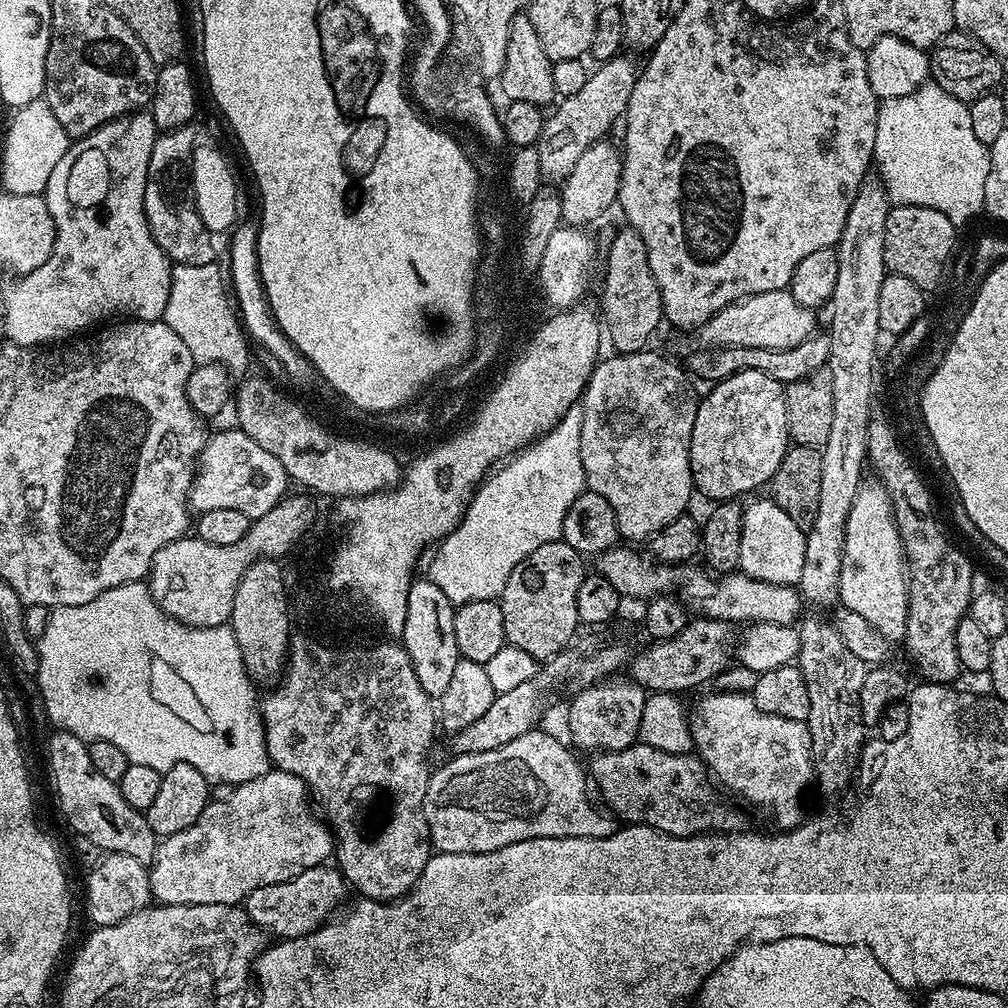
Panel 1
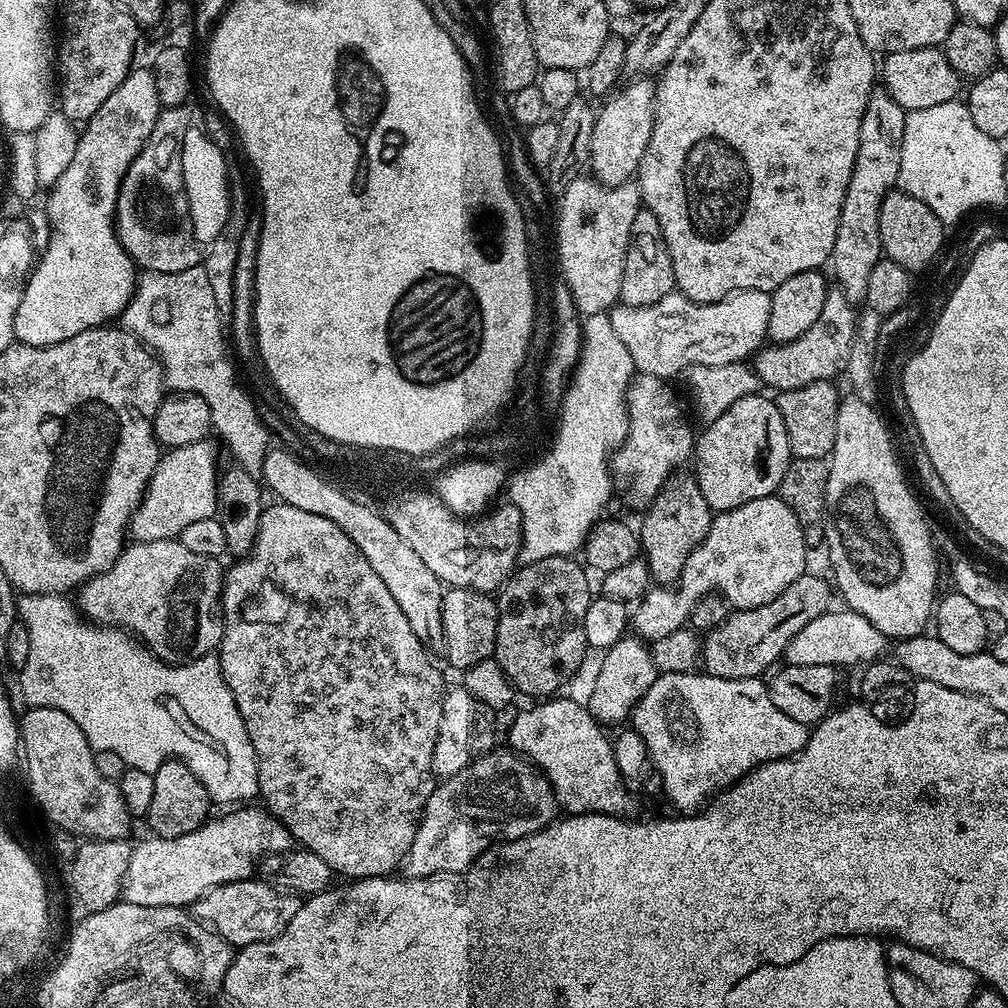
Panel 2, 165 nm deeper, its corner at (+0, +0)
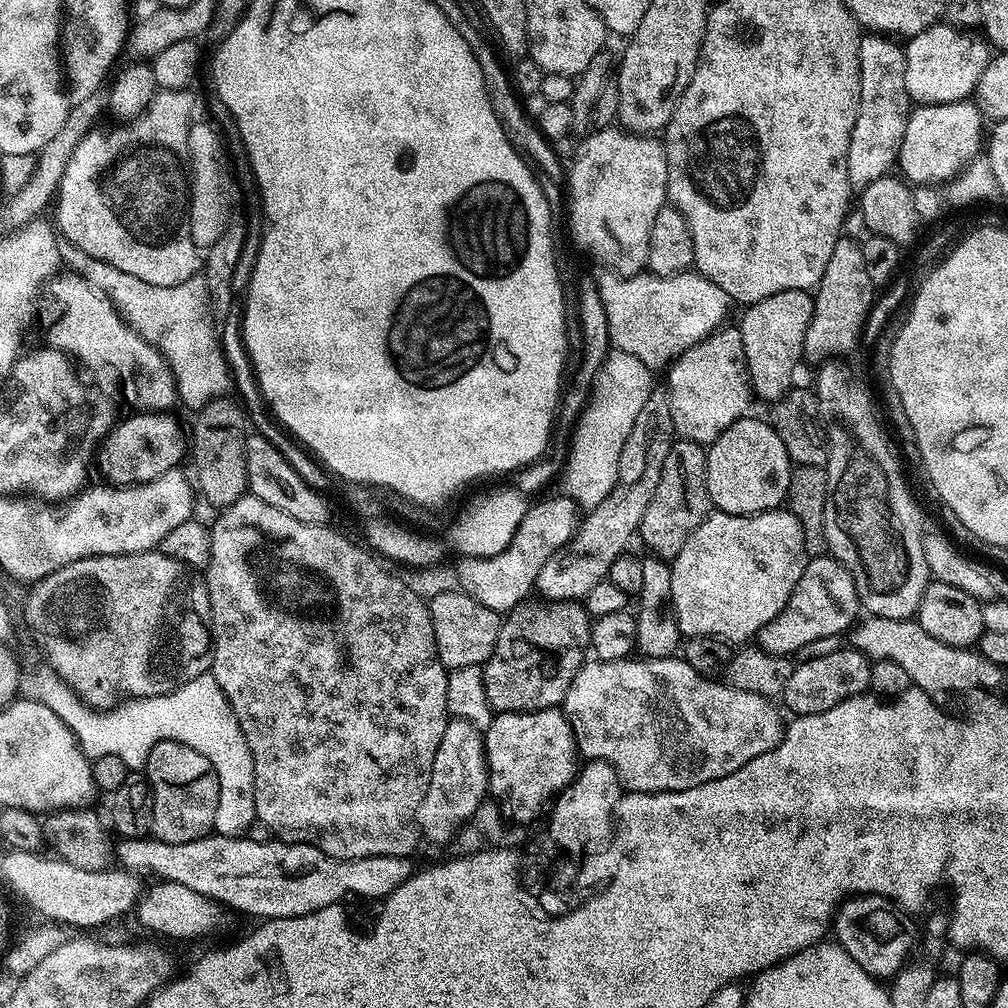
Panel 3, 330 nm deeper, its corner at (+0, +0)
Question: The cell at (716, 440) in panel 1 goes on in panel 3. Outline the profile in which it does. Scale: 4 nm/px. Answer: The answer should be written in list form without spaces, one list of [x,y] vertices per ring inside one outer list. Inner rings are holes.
[[[749,414],[735,420],[712,444],[707,445],[706,486],[713,509],[734,514],[753,516],[759,512],[779,509],[787,501],[790,474],[794,467],[782,446],[782,438],[772,429],[767,419],[755,420]]]

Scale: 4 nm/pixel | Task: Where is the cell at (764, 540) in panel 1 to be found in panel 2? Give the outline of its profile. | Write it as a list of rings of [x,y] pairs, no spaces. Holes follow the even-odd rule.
[[[779,495],[758,498],[754,502],[746,502],[746,506],[738,506],[729,512],[719,513],[713,519],[710,530],[704,541],[690,554],[680,579],[675,586],[652,586],[635,601],[630,612],[630,628],[637,637],[646,642],[664,638],[674,630],[685,627],[689,623],[697,601],[708,593],[719,593],[733,609],[753,608],[769,604],[790,582],[805,575],[810,549],[804,542],[804,535],[798,526],[798,518],[794,518],[794,510],[786,506]]]

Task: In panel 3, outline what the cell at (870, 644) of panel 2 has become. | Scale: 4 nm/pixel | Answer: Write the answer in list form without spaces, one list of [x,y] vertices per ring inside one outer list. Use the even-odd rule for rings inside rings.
[[[868,616],[851,629],[851,636],[851,647],[857,648],[862,655],[873,662],[877,660],[898,662],[898,666],[902,666],[902,670],[910,674],[913,685],[929,694],[937,694],[936,692],[972,694],[977,690],[994,690],[1002,676],[1002,669],[980,655],[979,651],[946,646],[946,642],[930,638],[930,634],[926,634],[926,630],[922,630],[922,626],[915,619],[895,620]]]

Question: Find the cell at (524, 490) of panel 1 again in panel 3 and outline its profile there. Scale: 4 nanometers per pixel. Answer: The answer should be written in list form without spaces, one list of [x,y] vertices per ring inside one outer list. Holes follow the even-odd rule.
[[[612,350],[602,362],[588,403],[572,429],[567,463],[562,471],[563,495],[581,509],[598,506],[598,502],[614,490],[618,478],[618,458],[622,458],[622,446],[626,438],[630,438],[634,418],[638,418],[642,405],[654,390],[652,376],[653,369],[638,362],[634,354]]]

